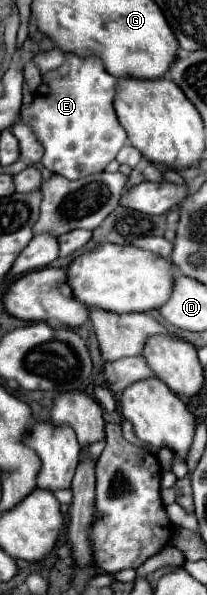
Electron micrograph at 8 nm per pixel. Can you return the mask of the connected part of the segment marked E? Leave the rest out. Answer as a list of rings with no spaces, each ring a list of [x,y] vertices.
[[[69,53],[61,67],[43,73],[41,85],[37,87],[33,101],[21,107],[21,121],[33,129],[35,137],[45,149],[41,159],[43,167],[67,179],[83,179],[87,175],[105,171],[105,167],[117,157],[119,149],[127,143],[127,133],[117,121],[115,107],[113,107],[117,83],[119,79],[115,79],[105,71],[103,61],[99,61],[97,57],[81,57],[75,53]]]

